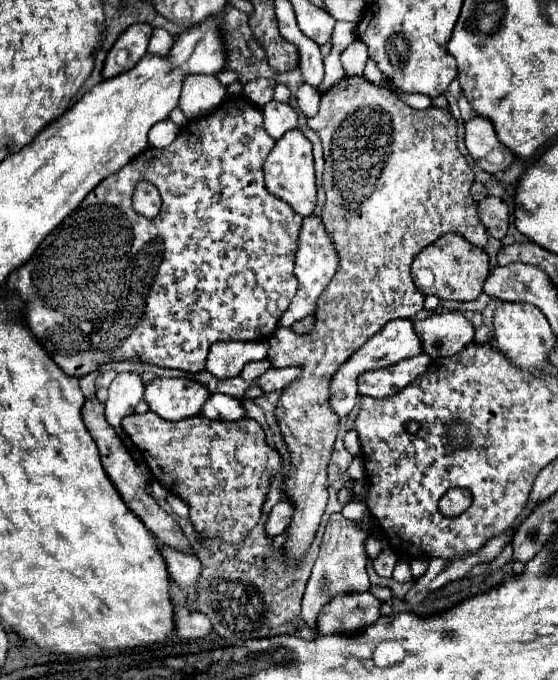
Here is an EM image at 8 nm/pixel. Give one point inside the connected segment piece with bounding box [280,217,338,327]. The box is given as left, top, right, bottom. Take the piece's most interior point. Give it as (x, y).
(316, 261)

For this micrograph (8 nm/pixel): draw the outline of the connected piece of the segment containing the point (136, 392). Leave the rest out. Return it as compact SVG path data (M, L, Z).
M118 373L108 387L106 399L106 421L116 433L122 433L122 417L132 415L134 407L142 401L144 383L138 373Z

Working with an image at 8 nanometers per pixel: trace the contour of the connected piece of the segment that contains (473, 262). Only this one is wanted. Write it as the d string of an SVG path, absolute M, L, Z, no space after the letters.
M444 235L420 251L414 259L411 272L416 286L425 295L436 295L442 301L472 301L482 293L486 273L490 271L488 255L484 249L474 247L462 235Z

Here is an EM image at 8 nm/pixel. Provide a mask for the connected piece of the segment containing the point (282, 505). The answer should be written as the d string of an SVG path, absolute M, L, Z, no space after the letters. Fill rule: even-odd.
M282 499L280 503L276 503L274 509L270 511L268 521L266 521L266 527L264 527L266 537L276 537L276 535L280 535L280 533L286 529L286 525L290 523L292 513L294 513L294 507L292 507L290 501Z

